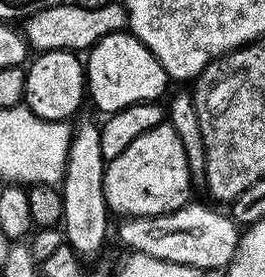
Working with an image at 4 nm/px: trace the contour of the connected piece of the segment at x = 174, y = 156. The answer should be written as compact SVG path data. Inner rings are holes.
M163 123L152 127L152 131L144 131L140 139L132 139L116 159L109 161L104 175L106 208L122 219L164 215L188 204L190 184L184 143L180 143L180 135L176 135L169 123Z

